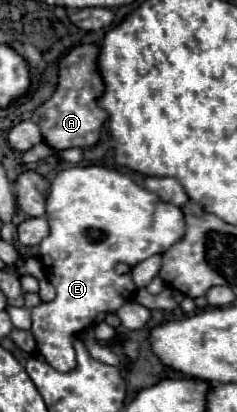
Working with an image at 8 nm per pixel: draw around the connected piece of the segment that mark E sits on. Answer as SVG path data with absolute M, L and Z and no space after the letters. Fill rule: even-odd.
M94 164L71 166L57 172L47 196L47 220L51 226L51 234L39 246L39 260L43 264L47 280L57 290L57 298L53 302L31 308L31 332L37 340L39 352L47 358L47 362L59 372L71 372L77 366L71 340L77 338L87 326L93 326L99 314L117 312L135 294L135 284L131 276L115 274L115 264L127 262L135 266L137 262L153 254L161 254L169 246L179 242L183 236L183 212L181 208L159 200L157 194L137 186L129 176Z

